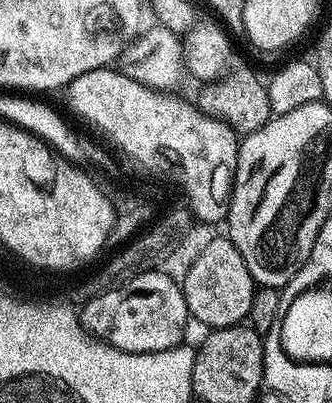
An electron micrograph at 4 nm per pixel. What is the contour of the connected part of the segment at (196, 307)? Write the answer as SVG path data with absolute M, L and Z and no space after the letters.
M212 239L196 255L182 278L188 314L193 320L205 323L205 328L234 327L243 324L250 313L250 301L258 286L252 278L242 253L232 244L231 239Z

